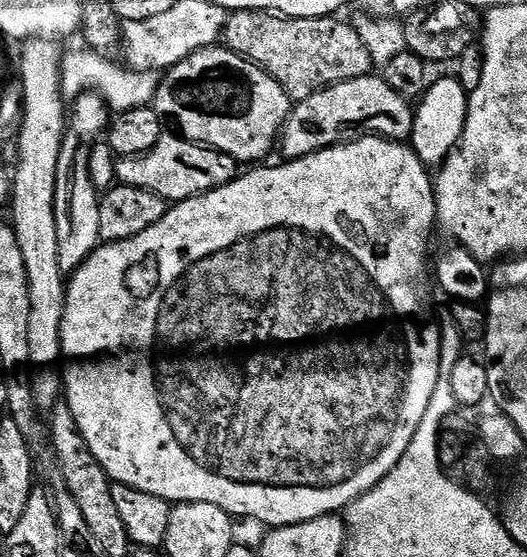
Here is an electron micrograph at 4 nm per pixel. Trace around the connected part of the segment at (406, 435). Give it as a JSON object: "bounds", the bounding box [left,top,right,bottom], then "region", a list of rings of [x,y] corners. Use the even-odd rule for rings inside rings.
{"bounds":[58,135,442,527],"region":[[[365,135],[365,136],[363,136],[363,137],[361,137],[361,138],[359,138],[359,139],[353,139],[353,140],[351,140],[351,141],[349,141],[349,142],[347,142],[347,143],[345,143],[345,144],[343,144],[343,145],[333,145],[333,146],[332,146],[332,148],[330,148],[330,149],[321,149],[321,150],[320,150],[320,152],[318,152],[318,153],[311,153],[311,154],[310,154],[310,155],[309,155],[309,157],[301,157],[301,158],[299,158],[299,159],[292,159],[292,160],[289,160],[289,161],[288,161],[288,162],[287,162],[287,163],[284,163],[284,164],[288,164],[288,165],[280,165],[280,166],[278,166],[278,167],[277,167],[277,169],[260,169],[260,168],[264,168],[264,167],[256,167],[256,168],[253,168],[253,169],[256,169],[256,170],[254,170],[254,171],[253,171],[253,173],[248,173],[248,174],[246,174],[246,175],[245,175],[245,177],[244,177],[244,174],[243,174],[243,175],[240,175],[240,176],[237,176],[237,178],[236,178],[236,180],[234,180],[234,181],[232,181],[232,182],[230,182],[230,184],[228,184],[228,185],[224,185],[224,186],[222,186],[222,187],[221,187],[221,188],[220,188],[220,189],[213,189],[213,190],[212,190],[212,192],[210,192],[210,193],[205,193],[205,194],[203,194],[203,195],[201,195],[201,196],[198,196],[198,197],[192,197],[192,198],[191,198],[191,199],[190,199],[190,200],[188,200],[188,201],[181,201],[181,202],[179,202],[179,203],[176,203],[176,204],[173,204],[173,205],[172,205],[172,206],[171,206],[171,208],[169,208],[169,210],[168,210],[168,214],[167,214],[167,215],[165,215],[165,217],[164,217],[164,218],[162,218],[162,219],[161,219],[161,220],[160,220],[160,221],[159,221],[159,222],[158,222],[158,223],[154,223],[154,227],[150,227],[150,228],[149,228],[149,229],[147,229],[147,230],[146,230],[146,231],[142,231],[142,235],[138,235],[138,236],[137,236],[137,237],[131,237],[131,238],[130,238],[130,239],[126,239],[126,240],[125,240],[125,241],[113,241],[113,242],[111,242],[111,243],[104,243],[104,244],[101,244],[101,245],[100,245],[100,246],[99,246],[99,247],[97,247],[97,248],[95,248],[95,249],[93,249],[93,250],[92,250],[92,252],[91,252],[91,253],[89,253],[89,254],[88,254],[88,257],[87,257],[87,259],[86,259],[86,260],[84,260],[84,262],[83,262],[83,263],[81,263],[81,265],[80,265],[80,267],[79,267],[79,269],[78,269],[78,270],[76,270],[76,272],[74,272],[74,273],[72,273],[72,274],[71,274],[71,277],[70,277],[70,280],[69,280],[69,281],[68,281],[68,282],[67,282],[67,285],[66,285],[66,296],[65,296],[65,299],[64,299],[64,318],[63,318],[63,319],[62,319],[62,327],[61,327],[61,328],[60,328],[60,329],[59,329],[59,331],[58,331],[58,340],[59,340],[59,339],[60,339],[60,345],[61,345],[61,347],[62,347],[62,348],[64,348],[64,353],[65,353],[65,355],[66,355],[66,356],[68,356],[68,357],[69,357],[69,359],[70,359],[70,360],[72,360],[72,362],[70,362],[70,363],[69,363],[69,365],[68,365],[68,377],[67,377],[67,373],[66,373],[66,404],[68,404],[68,405],[69,405],[69,406],[70,406],[70,408],[71,408],[71,409],[72,409],[72,414],[73,414],[73,415],[74,415],[74,419],[75,419],[75,420],[76,420],[76,427],[77,427],[77,429],[80,429],[80,430],[81,430],[81,431],[82,431],[82,435],[83,435],[83,436],[84,436],[84,438],[85,438],[85,439],[86,439],[86,443],[87,443],[87,444],[88,444],[88,446],[89,446],[89,447],[90,447],[90,451],[94,451],[94,455],[95,455],[95,456],[96,456],[96,458],[97,458],[97,459],[98,459],[98,463],[102,463],[102,467],[103,467],[103,468],[104,468],[104,470],[105,470],[105,471],[106,471],[106,472],[107,472],[107,473],[108,473],[108,476],[109,476],[109,478],[111,478],[111,480],[112,480],[112,481],[113,481],[113,482],[116,482],[116,483],[119,483],[119,484],[122,484],[122,485],[129,485],[129,486],[130,486],[130,487],[134,487],[134,488],[135,488],[135,489],[137,489],[137,490],[138,490],[138,491],[146,491],[146,492],[147,492],[147,493],[149,493],[149,494],[150,494],[150,495],[158,495],[158,496],[159,496],[159,497],[162,497],[162,498],[164,498],[164,500],[165,500],[165,501],[167,501],[167,502],[169,502],[169,503],[183,503],[183,502],[186,502],[186,501],[205,501],[205,502],[206,502],[206,503],[214,503],[214,504],[215,504],[215,505],[217,505],[217,506],[218,506],[218,507],[222,507],[222,508],[223,508],[223,509],[224,509],[224,510],[226,510],[226,511],[227,511],[227,512],[228,512],[228,514],[230,514],[230,515],[231,515],[231,516],[232,516],[232,517],[233,517],[233,518],[236,518],[236,519],[239,519],[239,517],[257,517],[257,519],[258,519],[258,520],[260,520],[260,521],[261,521],[261,523],[262,523],[262,524],[264,524],[264,525],[268,525],[268,526],[264,526],[264,527],[279,527],[279,526],[281,526],[281,525],[297,525],[297,524],[298,524],[298,523],[302,523],[302,522],[303,522],[303,521],[313,521],[313,520],[314,520],[314,519],[318,519],[318,518],[319,518],[319,517],[326,517],[326,516],[329,516],[329,515],[336,515],[336,514],[339,514],[339,513],[340,513],[340,512],[341,512],[341,511],[344,511],[344,510],[347,510],[347,508],[348,508],[348,506],[349,506],[349,505],[351,505],[351,504],[352,504],[352,502],[353,502],[353,501],[356,501],[356,500],[358,500],[358,498],[359,498],[359,497],[360,497],[360,496],[362,496],[362,495],[363,495],[363,493],[368,493],[368,492],[370,492],[370,490],[371,490],[371,489],[372,489],[372,488],[373,488],[373,487],[374,487],[374,486],[375,486],[375,485],[377,485],[377,483],[379,483],[379,482],[380,482],[380,481],[381,481],[381,480],[382,480],[382,479],[383,479],[383,477],[385,477],[385,475],[386,475],[386,474],[387,474],[387,473],[388,473],[388,472],[390,472],[390,471],[391,471],[391,469],[392,469],[392,468],[394,468],[394,467],[395,467],[395,466],[396,466],[396,465],[397,465],[397,463],[398,463],[398,462],[399,462],[399,461],[400,461],[400,460],[401,460],[401,459],[402,459],[402,455],[403,455],[403,454],[404,454],[404,452],[405,452],[405,451],[406,451],[406,447],[410,447],[410,443],[411,443],[411,442],[412,442],[412,440],[413,440],[413,439],[414,439],[414,435],[415,435],[415,434],[416,434],[416,432],[417,432],[417,431],[418,431],[418,427],[419,427],[419,426],[420,426],[420,424],[421,424],[421,423],[422,423],[422,419],[423,419],[423,418],[424,418],[424,417],[427,417],[427,416],[429,416],[429,413],[430,413],[430,410],[428,410],[428,408],[430,408],[430,407],[431,407],[431,405],[432,405],[432,396],[434,396],[434,395],[435,395],[435,393],[436,393],[436,384],[438,384],[438,383],[439,383],[439,381],[440,381],[440,384],[441,384],[441,381],[442,381],[442,369],[441,369],[441,373],[440,373],[440,329],[439,329],[439,327],[438,327],[438,326],[436,326],[436,313],[435,313],[435,311],[434,311],[434,310],[432,310],[432,297],[431,297],[431,295],[430,295],[430,294],[428,294],[428,277],[429,277],[429,281],[430,281],[430,269],[429,269],[429,266],[428,266],[428,269],[427,269],[427,267],[426,267],[426,266],[424,266],[424,256],[426,256],[426,255],[427,255],[427,253],[428,253],[428,232],[430,232],[430,231],[431,231],[431,229],[432,229],[432,225],[433,225],[433,229],[434,229],[434,222],[435,222],[435,221],[436,221],[436,194],[435,194],[435,192],[434,192],[434,185],[433,185],[433,182],[432,182],[432,181],[431,181],[431,180],[430,180],[430,177],[429,177],[429,181],[428,181],[428,173],[429,173],[429,170],[428,170],[428,169],[427,169],[427,168],[426,168],[426,166],[425,166],[425,164],[424,164],[424,162],[423,162],[423,161],[421,161],[421,159],[420,159],[420,154],[419,154],[419,152],[417,152],[417,150],[415,150],[415,149],[413,149],[413,148],[411,148],[411,147],[409,147],[409,146],[408,146],[408,145],[407,145],[407,144],[404,144],[404,143],[401,143],[401,142],[399,142],[399,141],[389,141],[389,140],[387,140],[387,139],[385,139],[385,138],[382,138],[382,137],[373,137],[373,136],[371,136],[371,135]]]}

